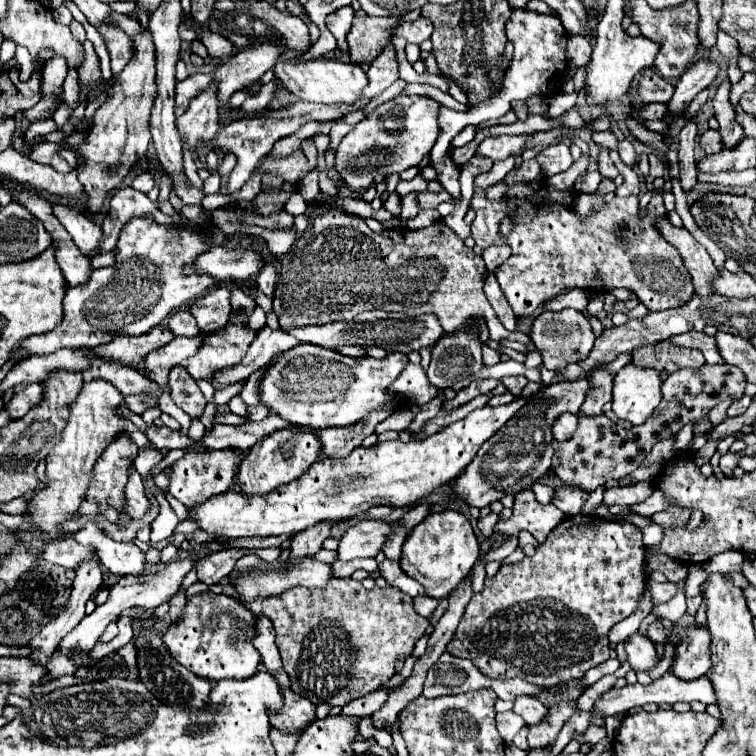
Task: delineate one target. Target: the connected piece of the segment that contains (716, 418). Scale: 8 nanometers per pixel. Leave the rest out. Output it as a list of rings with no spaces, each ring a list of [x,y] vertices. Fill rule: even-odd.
[[[726,399],[726,401],[718,403],[718,409],[712,409],[712,411],[708,413],[710,423],[712,423],[712,425],[720,425],[720,423],[726,419],[726,409],[728,409],[734,401],[736,401],[736,399]]]

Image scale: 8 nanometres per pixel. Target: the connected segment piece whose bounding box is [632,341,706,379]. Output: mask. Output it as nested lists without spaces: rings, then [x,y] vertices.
[[[658,341],[652,345],[640,345],[634,349],[634,365],[654,367],[662,379],[682,367],[702,367],[704,355],[698,349],[680,349],[670,341]]]

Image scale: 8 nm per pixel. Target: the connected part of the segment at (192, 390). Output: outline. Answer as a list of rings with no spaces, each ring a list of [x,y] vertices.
[[[174,367],[170,371],[170,389],[172,389],[172,401],[186,411],[192,419],[202,417],[206,407],[206,397],[198,389],[196,381],[186,373],[184,367]]]

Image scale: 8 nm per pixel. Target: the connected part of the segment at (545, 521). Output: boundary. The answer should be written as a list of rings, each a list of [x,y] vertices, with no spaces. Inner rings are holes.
[[[522,489],[514,497],[514,515],[506,521],[500,521],[496,529],[518,533],[518,531],[530,531],[538,543],[544,543],[548,533],[564,519],[564,513],[556,507],[544,507],[536,501],[532,489]]]

